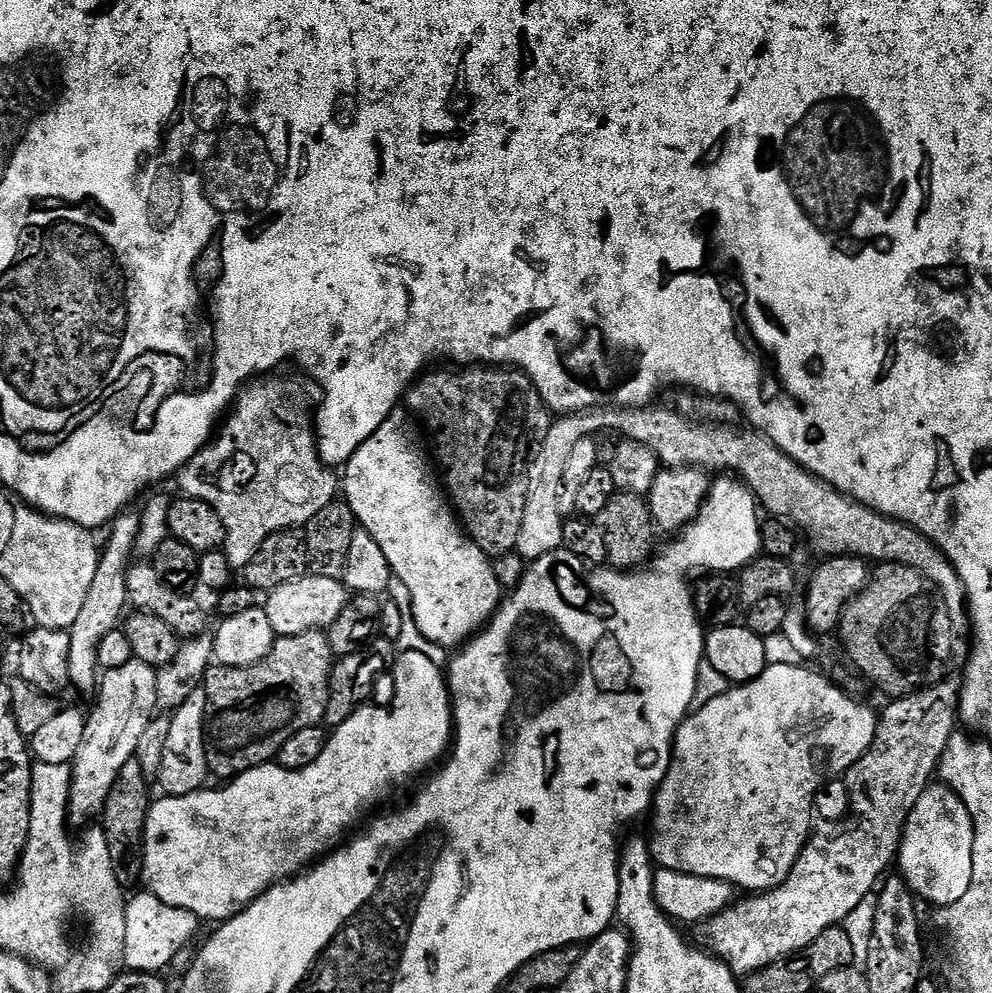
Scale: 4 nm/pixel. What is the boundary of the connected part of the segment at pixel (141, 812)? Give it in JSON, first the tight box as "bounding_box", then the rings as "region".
{"bounding_box":[102,758,150,886],"region":[[[133,758],[126,762],[126,766],[122,766],[118,778],[114,778],[114,786],[104,803],[102,827],[106,834],[106,846],[110,846],[110,858],[114,862],[116,876],[124,886],[139,881],[144,870],[144,831],[150,807],[148,784],[150,777],[142,774],[142,766],[138,766]]]}

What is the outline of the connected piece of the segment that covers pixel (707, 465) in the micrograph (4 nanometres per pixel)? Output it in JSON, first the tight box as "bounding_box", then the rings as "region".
{"bounding_box":[515,406,970,635],"region":[[[645,406],[643,408],[606,408],[590,410],[586,413],[571,413],[555,419],[544,436],[540,451],[540,465],[529,467],[528,470],[528,497],[526,498],[526,510],[522,518],[522,530],[518,530],[518,542],[515,555],[521,556],[524,562],[531,562],[542,558],[542,554],[550,554],[562,547],[562,526],[564,514],[557,504],[559,496],[559,484],[562,482],[563,470],[570,458],[570,454],[579,440],[598,435],[602,430],[619,430],[623,439],[640,442],[648,445],[655,452],[661,465],[667,468],[700,467],[710,472],[714,469],[736,470],[748,490],[756,497],[757,503],[768,512],[769,517],[783,520],[792,524],[801,533],[806,532],[809,544],[822,558],[834,556],[856,556],[868,562],[876,564],[898,564],[912,568],[922,574],[931,582],[950,614],[952,631],[955,635],[965,634],[969,631],[970,621],[967,614],[967,596],[957,570],[949,559],[925,535],[901,520],[890,519],[880,512],[868,508],[865,504],[851,501],[841,495],[832,485],[825,484],[812,473],[805,471],[800,464],[794,463],[790,457],[778,450],[773,444],[755,430],[747,430],[740,434],[735,427],[722,424],[697,424],[696,421],[686,420],[679,415],[674,408],[656,408],[657,406]]]}

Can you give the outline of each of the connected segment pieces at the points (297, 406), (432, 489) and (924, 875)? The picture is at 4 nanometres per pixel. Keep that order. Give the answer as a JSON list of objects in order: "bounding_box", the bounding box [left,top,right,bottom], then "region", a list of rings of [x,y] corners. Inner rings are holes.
[{"bounding_box":[214,374,338,570],"region":[[[264,374],[245,384],[234,401],[230,415],[219,425],[214,436],[214,442],[226,440],[226,446],[244,446],[244,450],[250,450],[250,458],[258,464],[252,478],[240,478],[235,484],[256,484],[256,476],[264,476],[264,468],[272,468],[272,472],[276,472],[276,492],[268,488],[268,496],[264,496],[268,512],[264,512],[260,496],[244,496],[236,508],[240,508],[244,516],[252,516],[252,520],[228,520],[222,551],[236,570],[243,570],[248,565],[267,536],[307,526],[322,506],[338,496],[337,473],[335,476],[332,473],[335,471],[322,463],[320,452],[316,449],[313,385],[303,375],[276,375],[280,374]],[[280,484],[284,484],[284,492],[280,492]],[[248,508],[252,508],[252,512],[248,512]]]},{"bounding_box":[342,410,502,650],"region":[[[397,410],[388,415],[386,422],[358,446],[356,453],[342,468],[342,496],[354,510],[359,527],[382,546],[386,562],[390,562],[395,579],[410,586],[414,622],[430,642],[449,650],[456,650],[473,639],[492,619],[502,603],[500,580],[492,569],[493,561],[472,537],[464,531],[443,487],[432,481],[428,460],[420,453],[412,428],[408,425],[407,411]]]},{"bounding_box":[898,782,975,910],"region":[[[943,782],[928,785],[922,798],[918,798],[918,806],[910,812],[898,853],[899,875],[921,901],[929,900],[943,910],[954,906],[970,890],[970,878],[974,878],[975,829],[971,814],[953,788]]]}]

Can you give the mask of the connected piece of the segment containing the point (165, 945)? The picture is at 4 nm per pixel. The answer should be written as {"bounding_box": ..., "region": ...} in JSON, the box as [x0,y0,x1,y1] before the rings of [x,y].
{"bounding_box":[125,890,198,973],"region":[[[141,890],[126,904],[125,969],[130,972],[163,973],[171,965],[174,954],[193,943],[196,924],[198,925],[198,917],[190,910],[170,906],[159,900],[153,892]]]}

